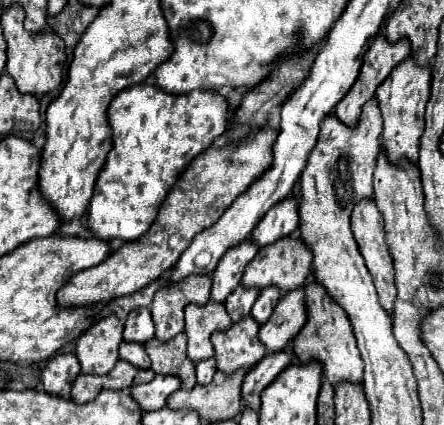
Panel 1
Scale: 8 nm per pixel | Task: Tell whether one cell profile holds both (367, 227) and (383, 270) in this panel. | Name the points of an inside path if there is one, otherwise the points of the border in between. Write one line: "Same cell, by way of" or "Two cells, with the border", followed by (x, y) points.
Same cell, by way of (373, 248)

